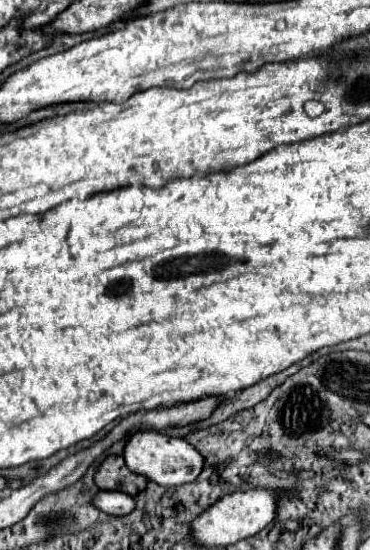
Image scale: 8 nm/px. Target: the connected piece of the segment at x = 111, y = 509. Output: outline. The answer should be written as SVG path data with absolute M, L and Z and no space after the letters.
M101 491L93 497L93 505L109 515L129 515L135 509L135 499L117 491Z

